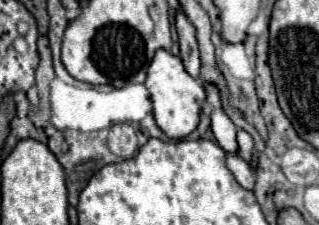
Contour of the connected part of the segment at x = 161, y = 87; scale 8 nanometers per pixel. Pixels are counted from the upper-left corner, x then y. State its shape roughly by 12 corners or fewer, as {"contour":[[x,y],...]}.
{"contour":[[159,49],[145,87],[155,123],[183,139],[199,125],[205,89]]}

